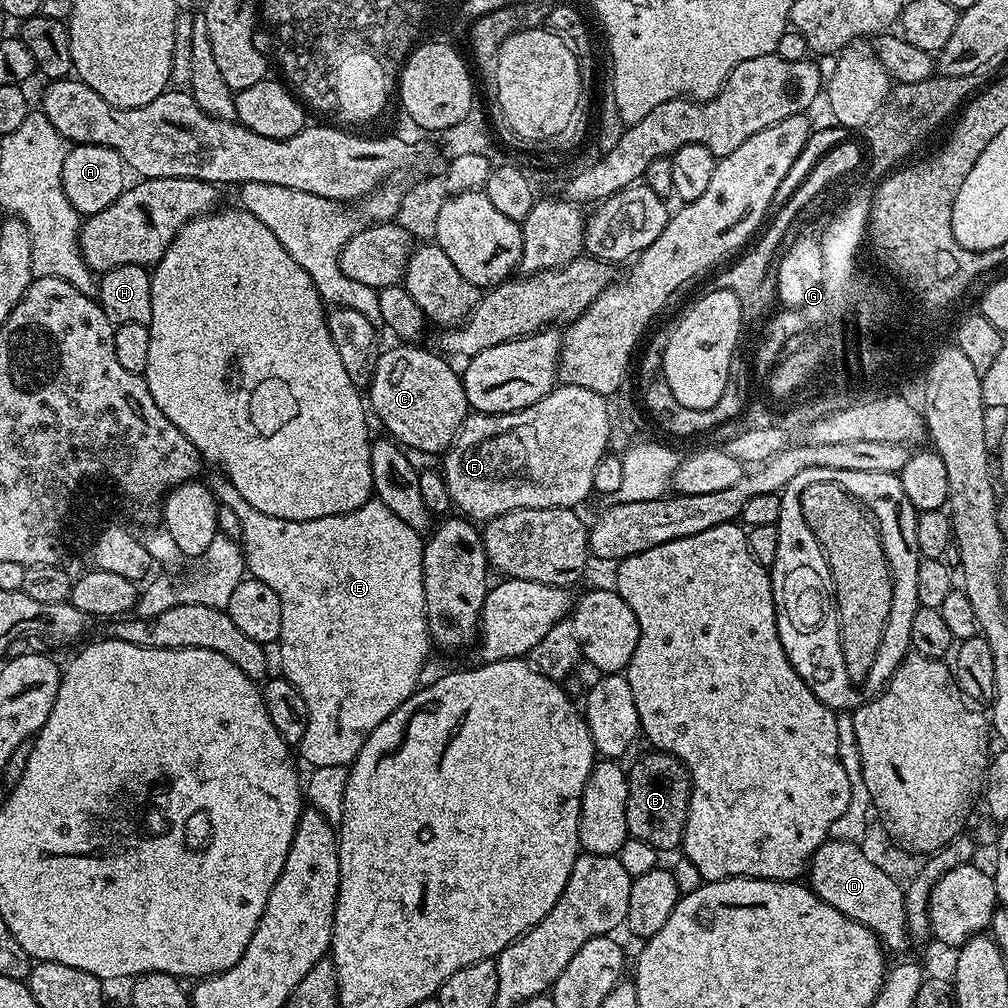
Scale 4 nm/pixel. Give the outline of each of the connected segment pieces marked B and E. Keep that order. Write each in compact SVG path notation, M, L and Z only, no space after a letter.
M648 750L633 762L628 773L628 797L626 798L626 826L628 835L641 839L650 847L665 854L671 848L679 849L684 839L684 827L688 817L688 803L692 793L692 780L677 756L659 750Z
M212 470L212 473L206 477L206 483L223 507L234 510L234 514L238 514L238 522L240 523L238 540L243 547L247 575L251 579L266 582L266 586L270 586L270 590L274 590L274 594L278 594L278 602L282 602L282 630L278 641L280 668L284 671L281 673L283 679L289 680L298 690L298 694L302 694L308 711L306 734L302 734L302 742L298 746L298 756L299 752L301 756L299 759L301 761L304 759L312 768L351 765L372 731L378 726L382 726L382 722L386 722L386 718L390 718L390 714L394 714L394 710L398 710L398 706L402 706L402 702L406 702L406 698L410 698L412 693L416 691L421 683L420 671L423 670L424 663L428 660L430 637L428 635L424 586L420 575L421 533L406 526L406 522L402 522L402 518L398 518L398 514L394 514L382 501L375 498L370 498L360 508L356 508L352 512L344 512L340 516L323 516L313 520L283 520L262 514L262 510L254 510L254 506L250 506L250 502L246 502L246 498L242 498L242 494L238 494L234 482L230 482L230 478L226 478L224 472Z

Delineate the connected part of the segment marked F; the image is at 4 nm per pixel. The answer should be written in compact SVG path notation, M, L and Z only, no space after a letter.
M577 384L553 387L548 395L541 398L536 404L531 404L529 408L524 408L521 412L501 412L499 414L469 414L461 424L457 436L453 443L449 445L443 453L442 471L446 490L450 490L450 498L457 509L461 508L463 515L473 522L487 522L493 520L495 516L506 514L510 510L519 508L570 508L575 509L576 504L580 504L588 495L593 495L592 471L598 463L596 459L596 419L593 418L591 411L586 407L586 393Z

